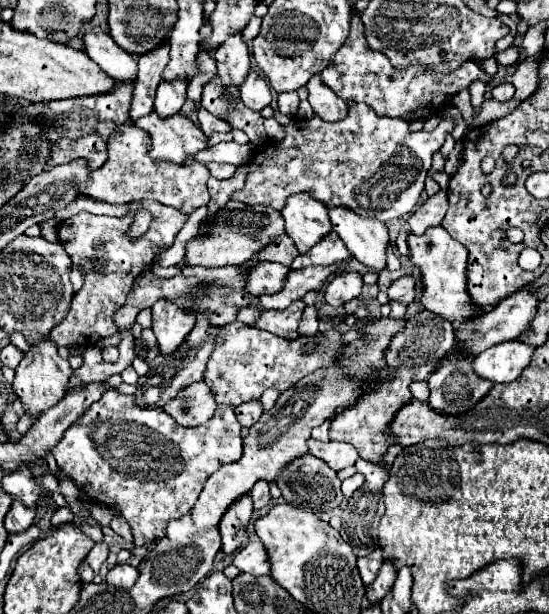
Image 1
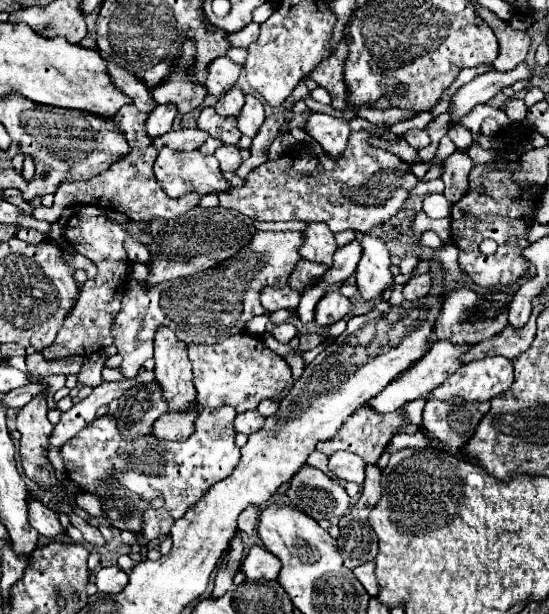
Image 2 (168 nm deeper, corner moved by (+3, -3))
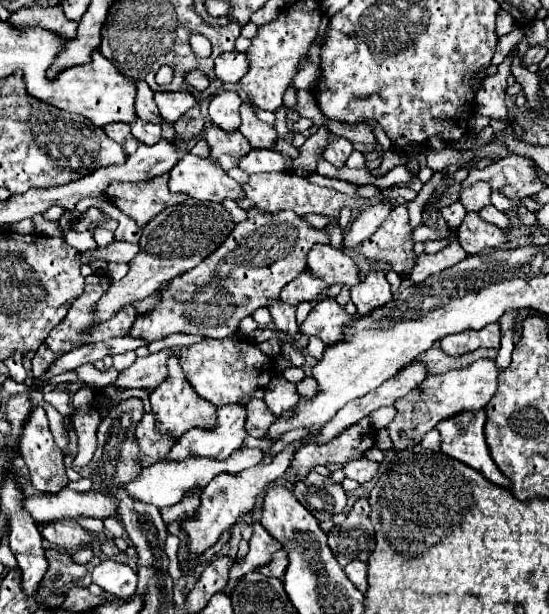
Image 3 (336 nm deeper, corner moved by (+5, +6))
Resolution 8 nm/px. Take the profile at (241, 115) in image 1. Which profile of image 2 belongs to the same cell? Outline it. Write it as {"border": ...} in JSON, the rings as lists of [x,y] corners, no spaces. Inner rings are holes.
{"border":[[[204,107],[202,109],[202,113],[198,117],[198,127],[204,129],[204,131],[208,131],[212,137],[224,141],[226,145],[236,145],[236,147],[250,149],[252,137],[240,135],[240,131],[236,127],[236,119],[216,115],[214,107]]]}

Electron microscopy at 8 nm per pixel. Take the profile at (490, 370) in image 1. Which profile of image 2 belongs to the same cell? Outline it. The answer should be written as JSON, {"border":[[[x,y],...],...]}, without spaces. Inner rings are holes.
{"border":[[[484,357],[462,365],[432,393],[438,399],[460,395],[466,401],[488,401],[514,383],[514,367],[508,357]]]}

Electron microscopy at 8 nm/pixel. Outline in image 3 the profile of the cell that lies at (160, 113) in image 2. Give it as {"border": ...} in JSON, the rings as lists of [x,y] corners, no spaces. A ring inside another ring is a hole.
{"border":[[[140,118],[132,124],[132,136],[140,142],[140,144],[146,144],[146,146],[152,146],[160,140],[160,130],[162,130],[162,124],[150,124],[150,122],[142,122]]]}

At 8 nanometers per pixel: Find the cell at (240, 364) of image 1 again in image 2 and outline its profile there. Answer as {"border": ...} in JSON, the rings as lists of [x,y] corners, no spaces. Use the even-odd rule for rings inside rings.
{"border":[[[236,333],[216,345],[188,345],[188,357],[194,371],[194,387],[198,393],[198,405],[222,407],[232,405],[238,413],[256,409],[266,397],[278,397],[288,385],[294,383],[290,365],[270,351],[262,337],[250,333]]]}

